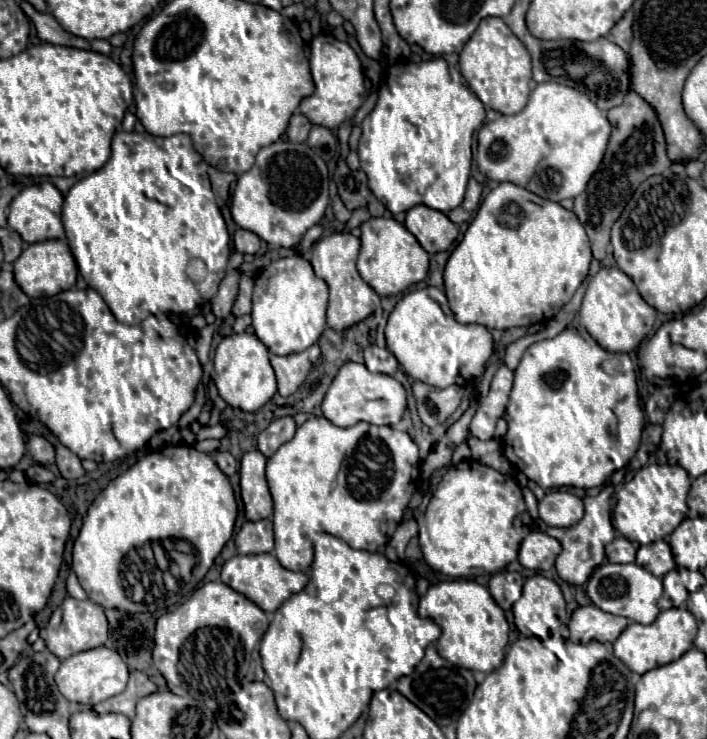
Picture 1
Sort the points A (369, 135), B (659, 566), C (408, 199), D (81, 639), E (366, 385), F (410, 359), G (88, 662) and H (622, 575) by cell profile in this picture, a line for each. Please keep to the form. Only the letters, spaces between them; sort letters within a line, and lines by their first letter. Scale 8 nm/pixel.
A C
B
D
E
F
G
H

